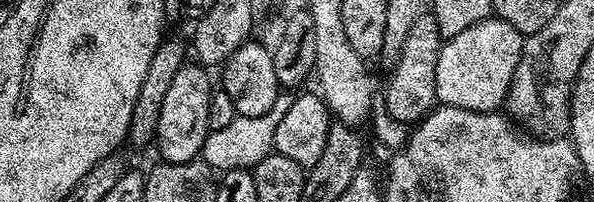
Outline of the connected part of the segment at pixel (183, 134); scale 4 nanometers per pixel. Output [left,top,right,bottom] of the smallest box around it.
[154,61,214,163]

